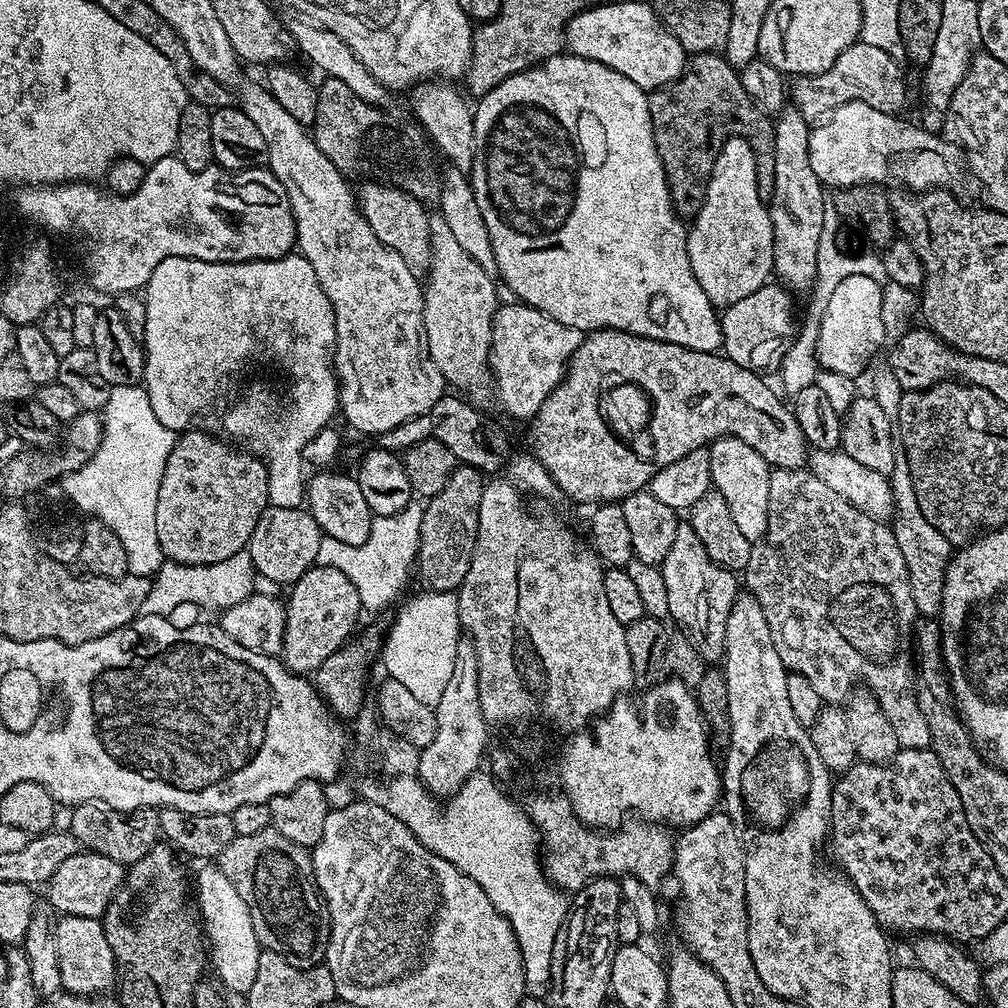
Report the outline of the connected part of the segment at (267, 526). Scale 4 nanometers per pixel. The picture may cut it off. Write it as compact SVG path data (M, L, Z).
M303 507L264 509L254 534L250 538L247 551L253 559L253 566L261 577L273 580L276 584L291 586L306 569L313 567L318 560L318 546L322 533L318 522Z

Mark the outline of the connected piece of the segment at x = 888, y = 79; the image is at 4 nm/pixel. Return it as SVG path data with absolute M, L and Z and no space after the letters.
M857 42L842 50L834 64L822 74L795 77L790 84L790 100L809 122L827 117L832 109L851 100L866 102L866 106L874 106L874 110L896 114L908 100L908 84L900 67L886 50Z

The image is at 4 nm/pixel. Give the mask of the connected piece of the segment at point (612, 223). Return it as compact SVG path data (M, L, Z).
M561 54L506 78L506 82L494 86L494 90L479 97L475 103L472 114L474 158L470 173L471 187L490 234L499 279L504 279L505 286L516 295L513 297L521 304L529 304L531 308L542 310L550 318L562 322L562 326L574 326L585 334L595 332L598 328L617 328L635 336L665 340L674 346L690 350L716 352L724 342L720 333L718 309L710 302L710 298L706 298L706 290L698 286L698 278L694 278L694 270L690 266L688 228L674 210L668 179L654 146L648 93L634 86L630 78L618 74L610 66L602 66L602 62Z

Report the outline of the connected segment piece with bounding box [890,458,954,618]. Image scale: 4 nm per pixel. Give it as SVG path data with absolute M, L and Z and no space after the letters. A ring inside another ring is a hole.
M903 458L897 459L890 477L892 485L892 503L894 505L894 519L890 527L894 538L898 542L898 550L906 560L906 570L910 580L910 594L914 594L914 606L921 617L939 617L942 590L944 589L944 572L948 568L948 561L954 555L954 545L922 514L918 506L918 498L914 494L914 482L910 478L908 463ZM896 520L896 521L895 521Z

